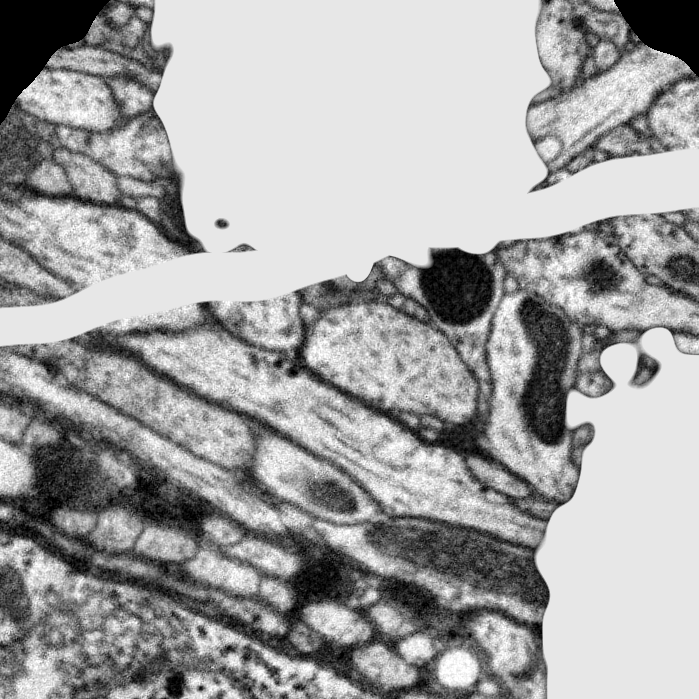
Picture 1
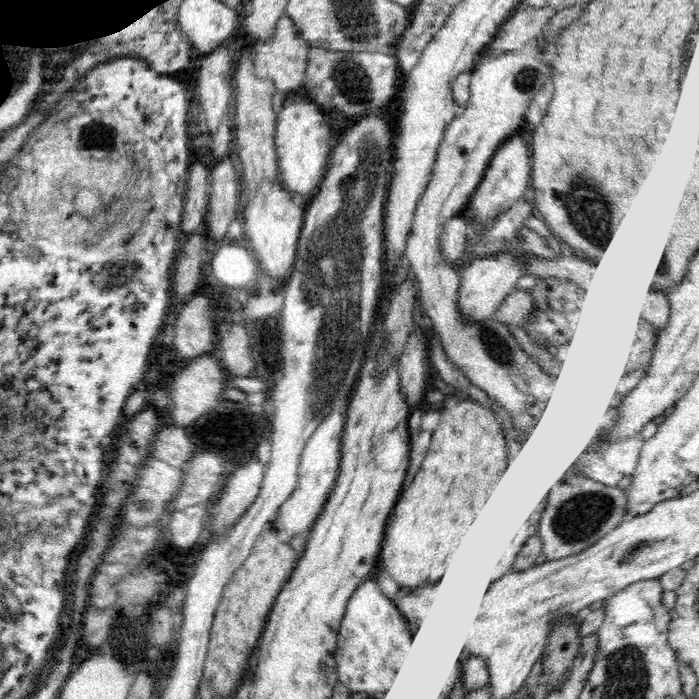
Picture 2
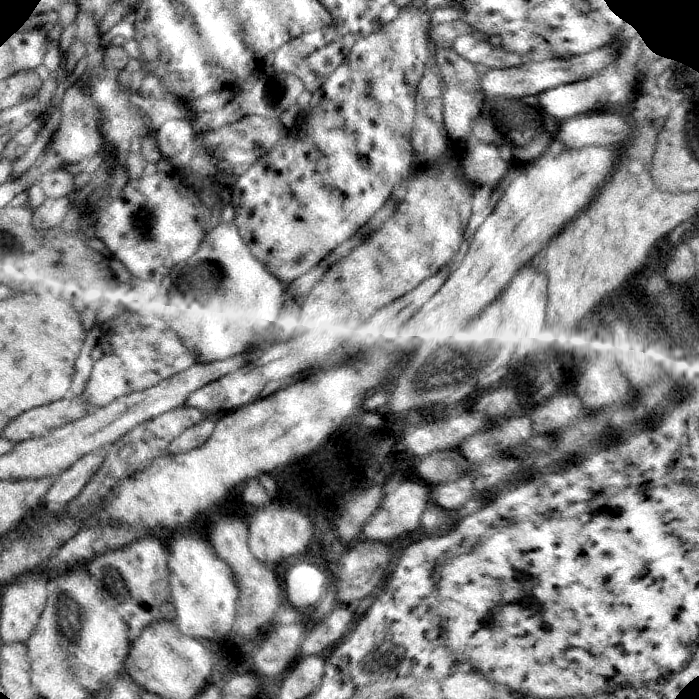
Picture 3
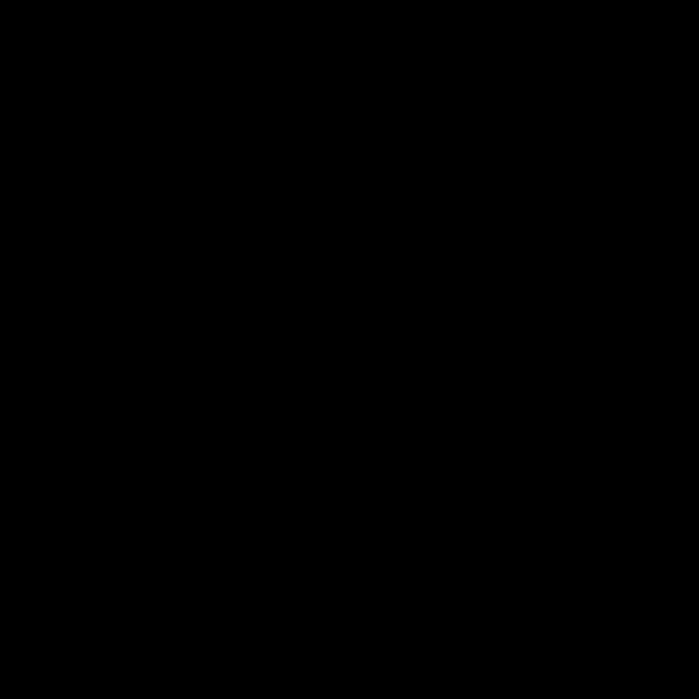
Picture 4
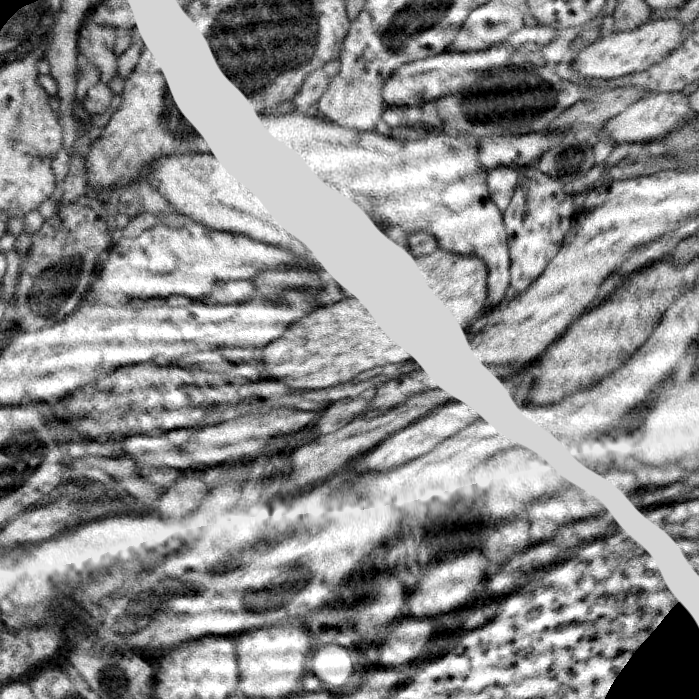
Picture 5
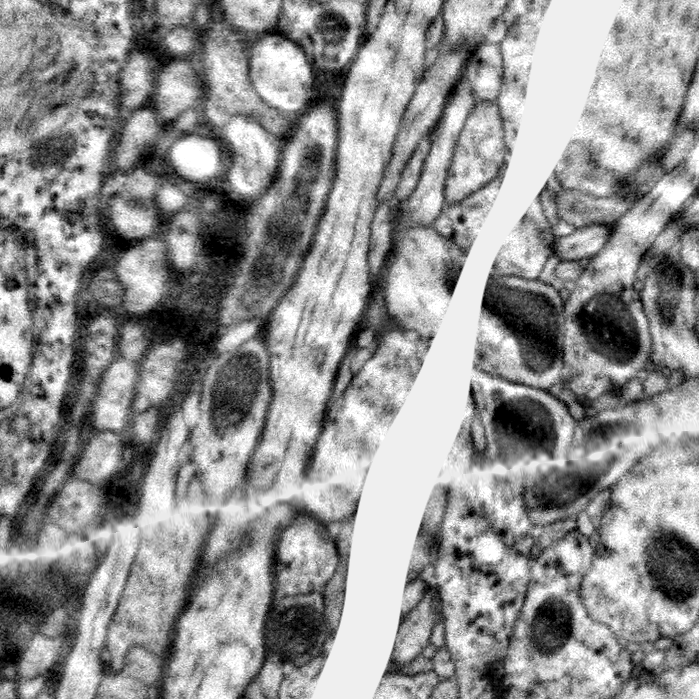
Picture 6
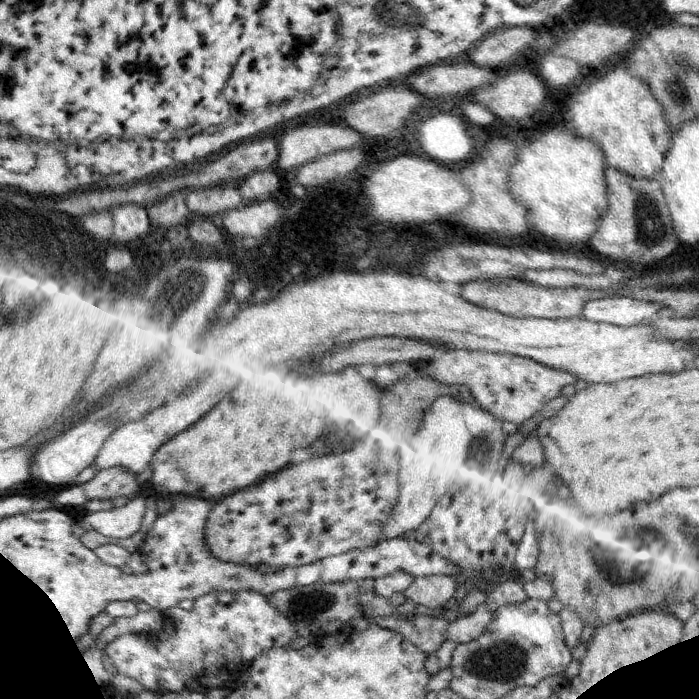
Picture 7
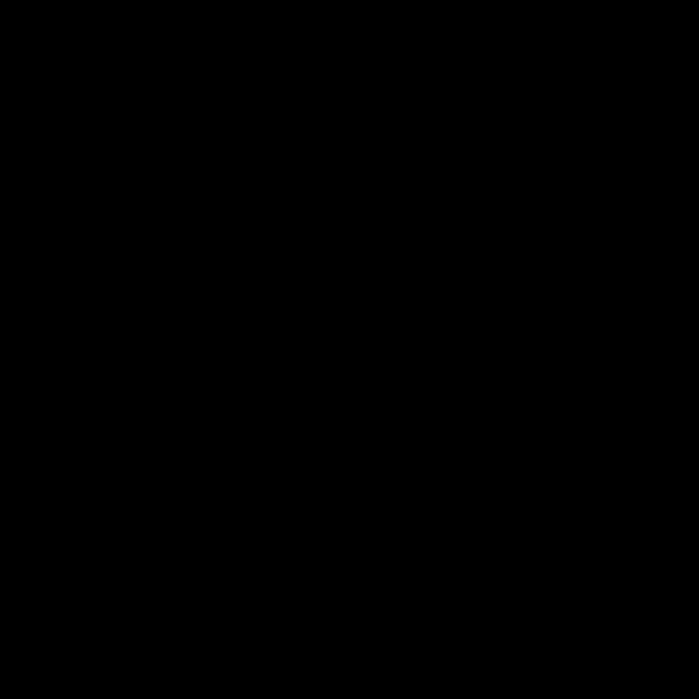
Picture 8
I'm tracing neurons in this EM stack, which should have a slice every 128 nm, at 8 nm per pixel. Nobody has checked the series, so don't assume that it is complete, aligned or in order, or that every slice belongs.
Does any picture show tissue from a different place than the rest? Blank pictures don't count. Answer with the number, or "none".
none

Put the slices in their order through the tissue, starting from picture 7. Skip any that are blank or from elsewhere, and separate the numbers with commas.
7, 3, 6, 1, 2, 5

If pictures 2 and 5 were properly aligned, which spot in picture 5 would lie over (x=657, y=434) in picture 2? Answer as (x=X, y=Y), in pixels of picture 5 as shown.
(x=167, y=297)

